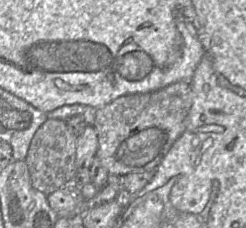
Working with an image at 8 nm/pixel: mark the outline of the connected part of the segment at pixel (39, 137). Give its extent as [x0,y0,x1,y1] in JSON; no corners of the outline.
[25,119,78,196]

